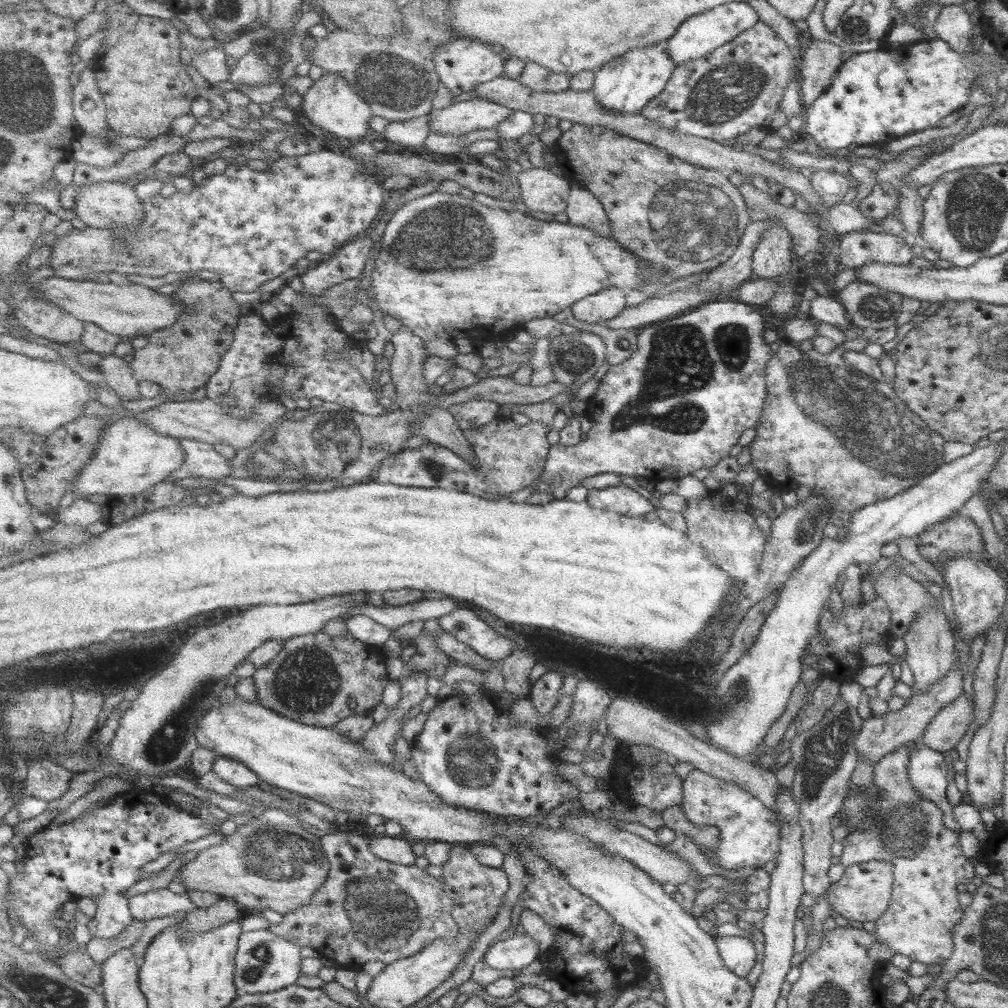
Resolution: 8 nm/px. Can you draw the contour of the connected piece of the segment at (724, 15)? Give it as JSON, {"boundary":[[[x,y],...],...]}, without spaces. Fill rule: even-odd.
{"boundary":[[[744,1],[725,2],[724,5],[701,12],[701,14],[690,17],[688,21],[684,21],[677,33],[665,43],[665,46],[667,46],[671,58],[676,62],[676,66],[679,66],[686,64],[689,59],[709,55],[711,51],[732,41],[733,38],[737,37],[737,34],[752,29],[755,22],[759,22],[759,19],[749,4]]]}

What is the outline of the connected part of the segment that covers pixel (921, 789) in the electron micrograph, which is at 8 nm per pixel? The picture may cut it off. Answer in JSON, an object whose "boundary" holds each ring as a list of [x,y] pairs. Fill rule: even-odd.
{"boundary":[[[919,740],[912,744],[907,767],[911,786],[917,794],[929,799],[941,811],[945,828],[959,833],[959,825],[952,815],[952,806],[946,799],[948,782],[945,781],[945,774],[949,768],[942,753],[927,748]]]}

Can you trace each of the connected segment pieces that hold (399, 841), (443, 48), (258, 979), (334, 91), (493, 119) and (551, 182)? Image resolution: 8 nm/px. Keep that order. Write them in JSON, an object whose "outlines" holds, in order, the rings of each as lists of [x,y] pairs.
{"outlines":[[[[384,834],[369,841],[370,849],[379,858],[404,865],[414,865],[417,862],[411,840],[407,838],[401,838],[401,836],[391,837]]],[[[454,37],[453,40],[437,47],[435,62],[437,72],[440,74],[440,82],[454,96],[459,96],[463,92],[476,90],[484,82],[503,76],[507,59],[508,56],[496,46],[481,44],[474,39]]],[[[269,929],[243,932],[235,958],[235,982],[239,995],[273,993],[297,984],[301,976],[301,947]]],[[[324,72],[324,75],[314,81],[313,86],[303,96],[300,112],[315,125],[323,136],[335,135],[348,141],[363,138],[371,131],[372,108],[358,93],[352,84],[339,73]]],[[[475,97],[474,99],[451,103],[447,108],[434,110],[431,113],[431,131],[443,134],[467,134],[475,130],[496,129],[501,122],[509,120],[513,116],[513,109],[490,100]]],[[[532,167],[518,174],[522,202],[531,210],[555,215],[566,212],[573,185],[545,167]]]]}

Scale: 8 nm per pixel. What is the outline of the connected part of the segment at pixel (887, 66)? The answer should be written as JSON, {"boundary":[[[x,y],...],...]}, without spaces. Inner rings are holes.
{"boundary":[[[941,40],[919,41],[916,43],[906,43],[899,45],[895,49],[889,49],[886,52],[883,50],[875,50],[873,52],[861,52],[861,54],[852,54],[847,60],[837,67],[834,77],[831,79],[830,85],[817,98],[813,99],[813,103],[804,106],[803,108],[803,127],[801,135],[809,135],[815,141],[815,144],[826,152],[841,153],[845,151],[845,147],[849,144],[857,144],[857,146],[878,146],[886,144],[895,139],[896,136],[903,136],[909,133],[922,131],[925,128],[937,126],[939,121],[952,112],[956,112],[964,107],[967,107],[968,94],[970,91],[970,82],[976,74],[970,69],[972,68],[972,60],[980,60],[975,56],[961,56],[957,52],[953,52],[945,42]]]}

